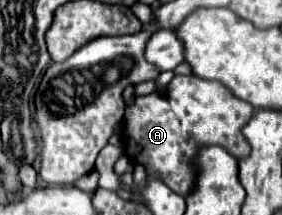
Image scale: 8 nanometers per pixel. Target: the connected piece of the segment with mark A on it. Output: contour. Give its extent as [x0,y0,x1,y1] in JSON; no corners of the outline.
[123,75,253,195]

